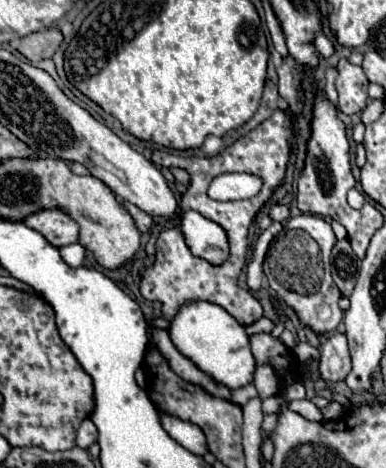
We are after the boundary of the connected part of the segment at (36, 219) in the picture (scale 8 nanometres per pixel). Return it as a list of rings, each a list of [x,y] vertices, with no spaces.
[[[41,209],[41,213],[25,217],[25,225],[39,231],[55,247],[65,247],[79,239],[79,225],[63,209]]]

